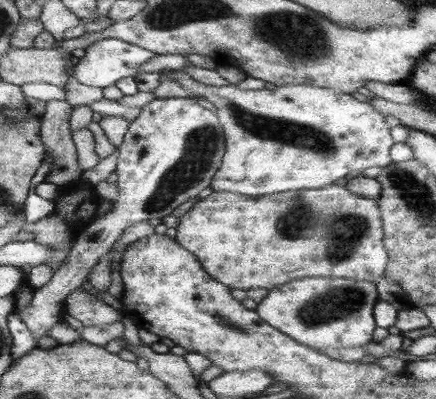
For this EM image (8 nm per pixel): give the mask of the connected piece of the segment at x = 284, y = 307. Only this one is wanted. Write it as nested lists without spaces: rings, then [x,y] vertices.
[[[310,277],[271,290],[257,310],[268,323],[318,351],[364,347],[374,341],[379,326],[375,307],[380,297],[379,286],[372,281]]]

